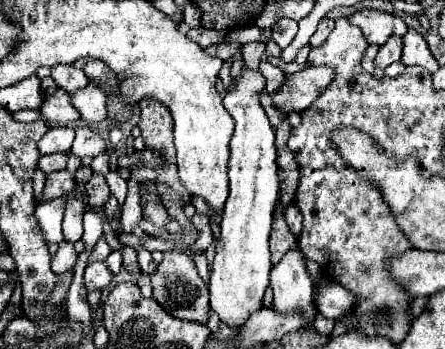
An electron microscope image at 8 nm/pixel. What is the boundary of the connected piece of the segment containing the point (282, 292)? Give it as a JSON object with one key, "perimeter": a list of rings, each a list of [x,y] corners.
{"perimeter":[[[299,248],[287,250],[287,254],[271,268],[273,308],[277,312],[303,310],[307,320],[313,320],[317,310],[313,308],[313,280],[305,266],[305,256]]]}

